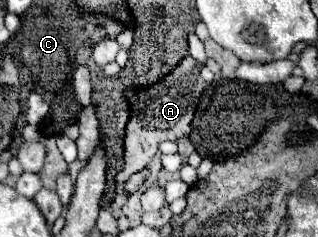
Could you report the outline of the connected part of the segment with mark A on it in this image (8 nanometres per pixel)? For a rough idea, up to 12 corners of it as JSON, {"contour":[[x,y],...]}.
{"contour":[[194,57],[150,87],[126,87],[124,183],[162,141],[190,133],[206,81]]}

